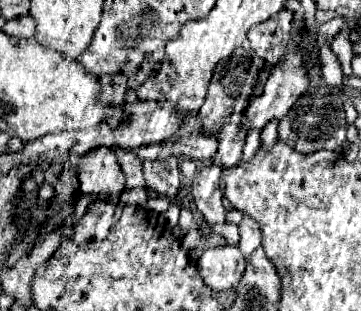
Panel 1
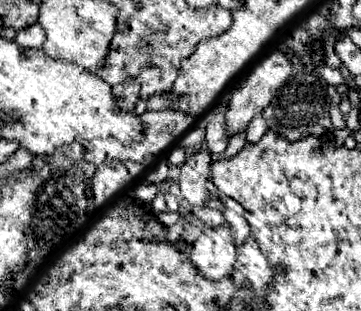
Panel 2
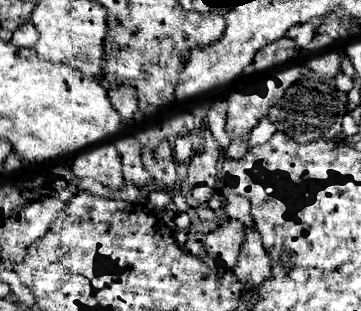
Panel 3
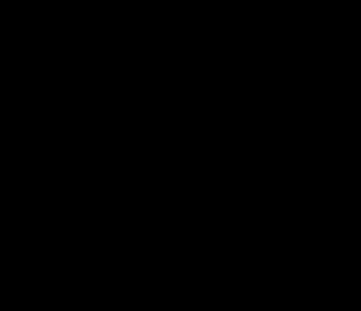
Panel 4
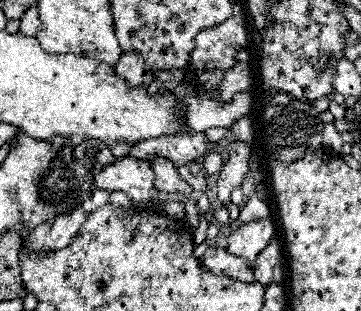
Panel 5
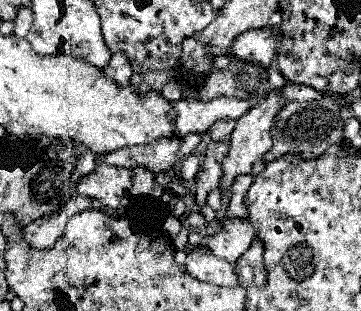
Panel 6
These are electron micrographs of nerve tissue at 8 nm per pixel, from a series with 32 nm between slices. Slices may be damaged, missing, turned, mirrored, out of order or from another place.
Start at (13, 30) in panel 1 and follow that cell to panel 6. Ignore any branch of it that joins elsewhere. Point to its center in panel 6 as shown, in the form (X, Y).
(25, 18)

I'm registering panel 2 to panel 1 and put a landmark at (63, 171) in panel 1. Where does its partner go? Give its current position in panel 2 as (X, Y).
(76, 184)

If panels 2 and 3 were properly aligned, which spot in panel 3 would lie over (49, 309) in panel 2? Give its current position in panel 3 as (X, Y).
(59, 310)

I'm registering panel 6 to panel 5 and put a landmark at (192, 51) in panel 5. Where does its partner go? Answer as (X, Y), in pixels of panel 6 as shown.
(177, 54)

